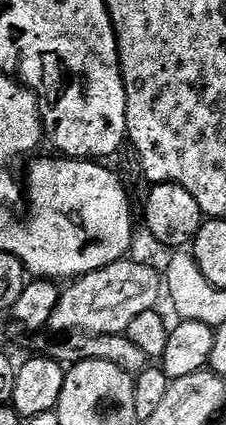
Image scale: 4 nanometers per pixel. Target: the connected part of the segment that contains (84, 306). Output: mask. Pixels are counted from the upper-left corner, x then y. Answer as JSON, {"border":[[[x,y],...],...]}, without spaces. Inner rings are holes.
{"border":[[[127,257],[88,275],[81,275],[62,288],[56,308],[53,309],[50,330],[82,332],[84,335],[122,335],[135,317],[155,309],[160,280],[160,272],[147,264],[132,263]]]}

